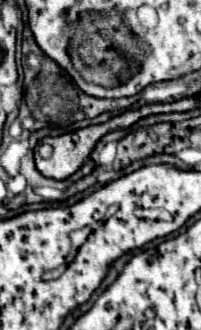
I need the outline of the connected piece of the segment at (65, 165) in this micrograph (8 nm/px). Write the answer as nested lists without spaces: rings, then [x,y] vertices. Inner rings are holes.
[[[174,101],[174,103],[150,103],[150,105],[144,105],[144,107],[136,109],[136,111],[126,111],[126,113],[122,113],[122,115],[116,115],[116,117],[112,117],[112,119],[108,119],[106,123],[100,123],[100,125],[88,125],[88,127],[84,127],[84,129],[76,129],[76,131],[72,131],[72,133],[60,135],[60,137],[44,137],[44,139],[38,141],[38,145],[36,145],[36,149],[34,149],[36,167],[38,167],[38,171],[40,171],[42,175],[62,181],[62,179],[70,177],[74,171],[78,171],[78,169],[84,165],[84,161],[90,157],[90,151],[94,149],[94,145],[98,143],[98,139],[104,137],[106,133],[116,131],[116,129],[132,127],[138,119],[148,117],[148,115],[154,115],[154,113],[172,113],[172,111],[180,111],[180,101]],[[42,143],[50,143],[50,145],[54,147],[54,151],[52,151],[52,155],[50,155],[48,159],[42,159],[42,157],[38,155],[38,147],[40,147]]]

